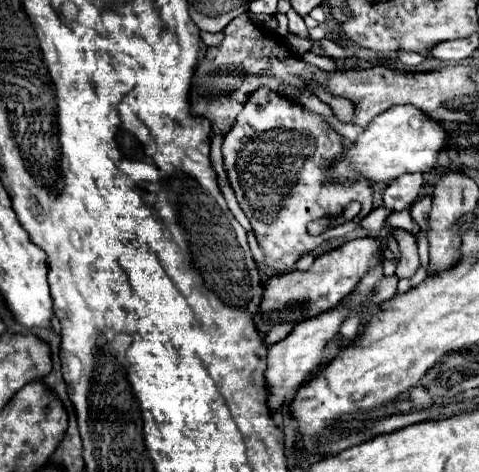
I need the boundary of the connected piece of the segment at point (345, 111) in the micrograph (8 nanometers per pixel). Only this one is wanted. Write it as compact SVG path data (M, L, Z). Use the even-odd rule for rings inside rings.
M317 91L317 97L319 97L321 101L325 101L325 103L329 103L331 109L333 109L333 113L335 113L337 117L341 117L341 121L351 123L351 119L353 119L353 117L351 117L351 115L353 115L351 103L343 101L343 99L337 99L337 97L331 97L331 95L325 95L323 91Z

